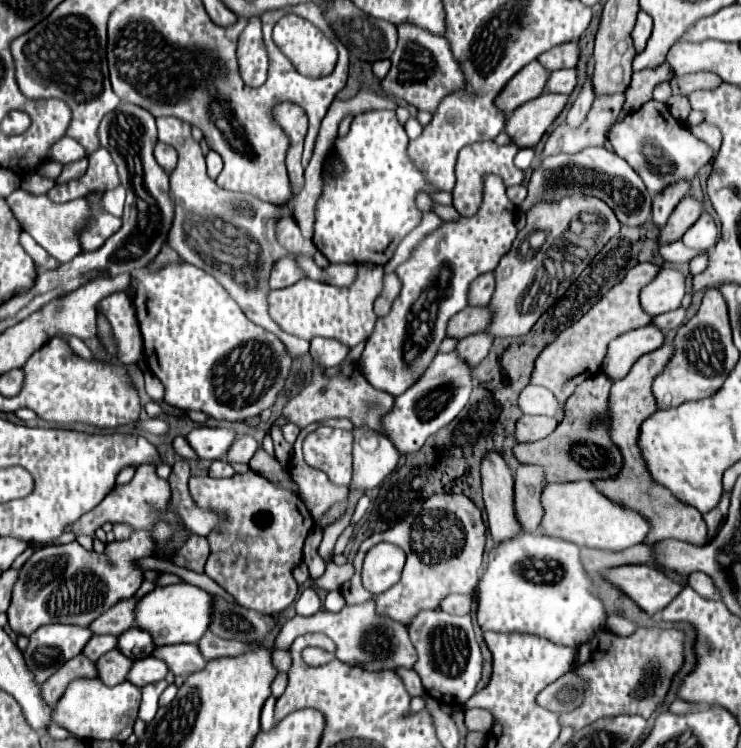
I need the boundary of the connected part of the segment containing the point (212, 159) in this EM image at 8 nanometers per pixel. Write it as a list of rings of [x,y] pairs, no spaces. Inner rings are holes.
[[[208,151],[208,155],[206,155],[206,165],[208,165],[208,175],[210,175],[212,179],[216,179],[218,173],[222,171],[222,159],[220,159],[220,155],[214,153],[214,151]]]

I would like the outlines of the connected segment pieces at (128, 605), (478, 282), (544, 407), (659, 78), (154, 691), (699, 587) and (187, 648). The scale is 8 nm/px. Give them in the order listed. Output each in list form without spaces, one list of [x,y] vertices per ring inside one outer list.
[[[130,597],[126,601],[118,601],[106,613],[102,613],[90,625],[90,629],[94,629],[96,635],[100,635],[100,633],[122,635],[124,631],[128,631],[136,623],[136,603],[138,603],[136,597]]]
[[[492,271],[476,277],[470,285],[470,305],[476,305],[476,307],[488,305],[494,293],[494,285],[496,285],[496,275]]]
[[[528,385],[520,393],[520,409],[528,415],[548,415],[554,417],[558,413],[558,403],[554,401],[554,395],[546,387]]]
[[[662,63],[654,69],[642,69],[636,71],[632,77],[632,85],[630,89],[624,93],[626,95],[626,103],[624,103],[624,111],[632,113],[636,109],[640,109],[646,101],[652,99],[652,91],[656,85],[670,81],[674,77],[674,71],[668,63]]]
[[[160,681],[160,683],[154,683],[154,685],[146,685],[142,687],[142,705],[140,705],[140,711],[138,711],[138,717],[144,721],[144,723],[150,723],[158,711],[158,697],[160,693],[166,689],[166,681]]]
[[[692,573],[692,575],[688,577],[688,585],[690,585],[696,593],[700,593],[702,597],[706,597],[706,599],[722,601],[720,591],[714,589],[714,581],[712,581],[706,573]]]
[[[164,645],[156,647],[152,655],[166,661],[174,675],[188,677],[206,667],[206,659],[202,657],[198,645]]]

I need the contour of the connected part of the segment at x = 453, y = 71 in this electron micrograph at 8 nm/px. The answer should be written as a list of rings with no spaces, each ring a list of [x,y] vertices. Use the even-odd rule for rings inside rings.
[[[414,25],[398,27],[398,47],[390,57],[390,61],[392,69],[382,81],[384,91],[400,99],[406,99],[410,105],[414,105],[420,111],[428,111],[430,115],[436,113],[440,101],[446,95],[462,91],[466,87],[464,73],[456,57],[452,55],[450,41],[444,37],[428,35],[424,29],[418,29]]]

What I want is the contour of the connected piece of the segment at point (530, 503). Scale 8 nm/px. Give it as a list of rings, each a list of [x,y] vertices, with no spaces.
[[[522,464],[516,470],[514,497],[518,507],[518,519],[522,521],[522,529],[528,533],[534,533],[544,517],[544,507],[540,503],[544,485],[546,477],[541,466]]]

